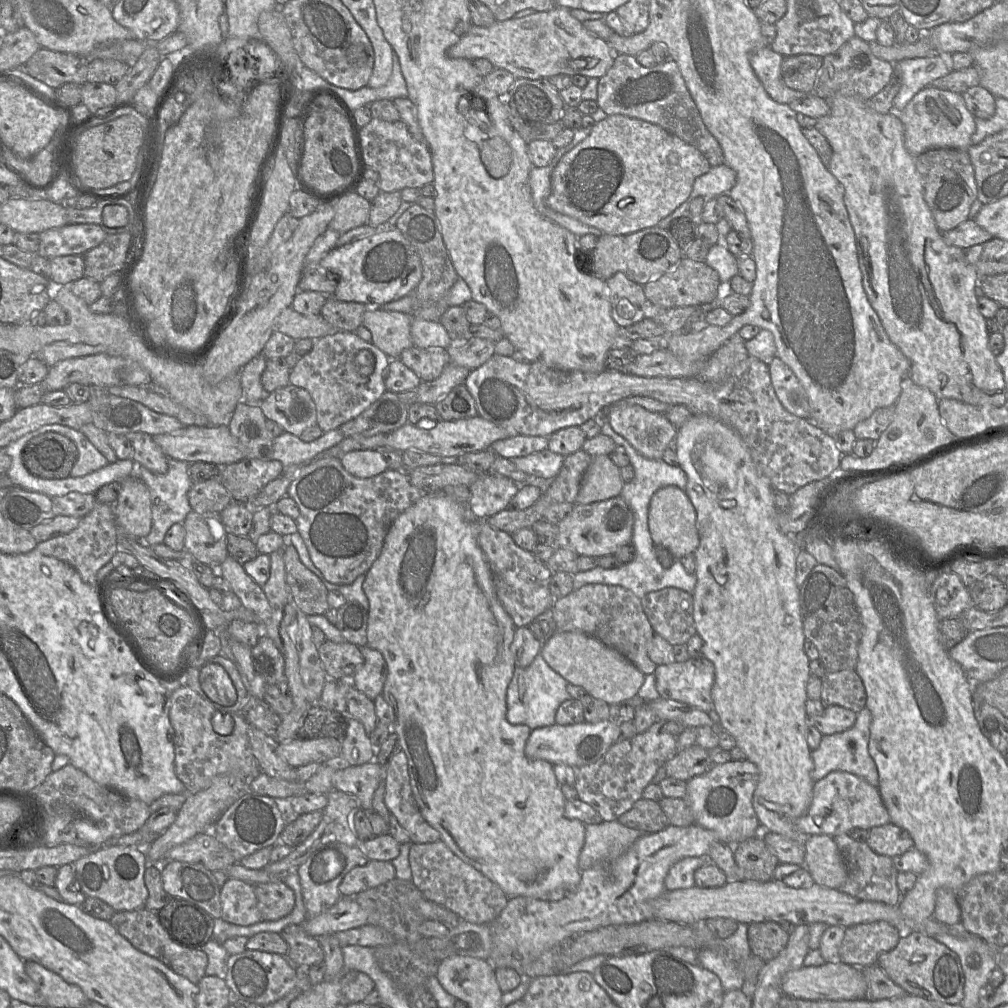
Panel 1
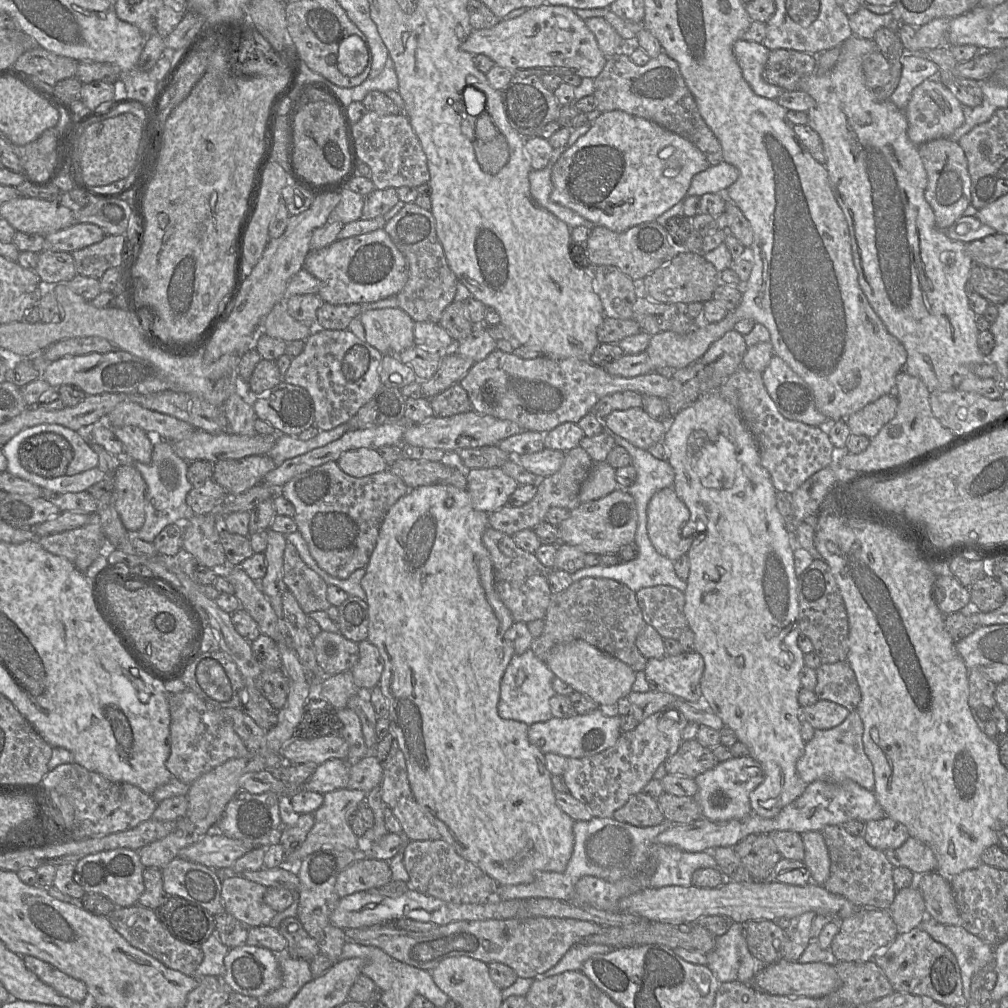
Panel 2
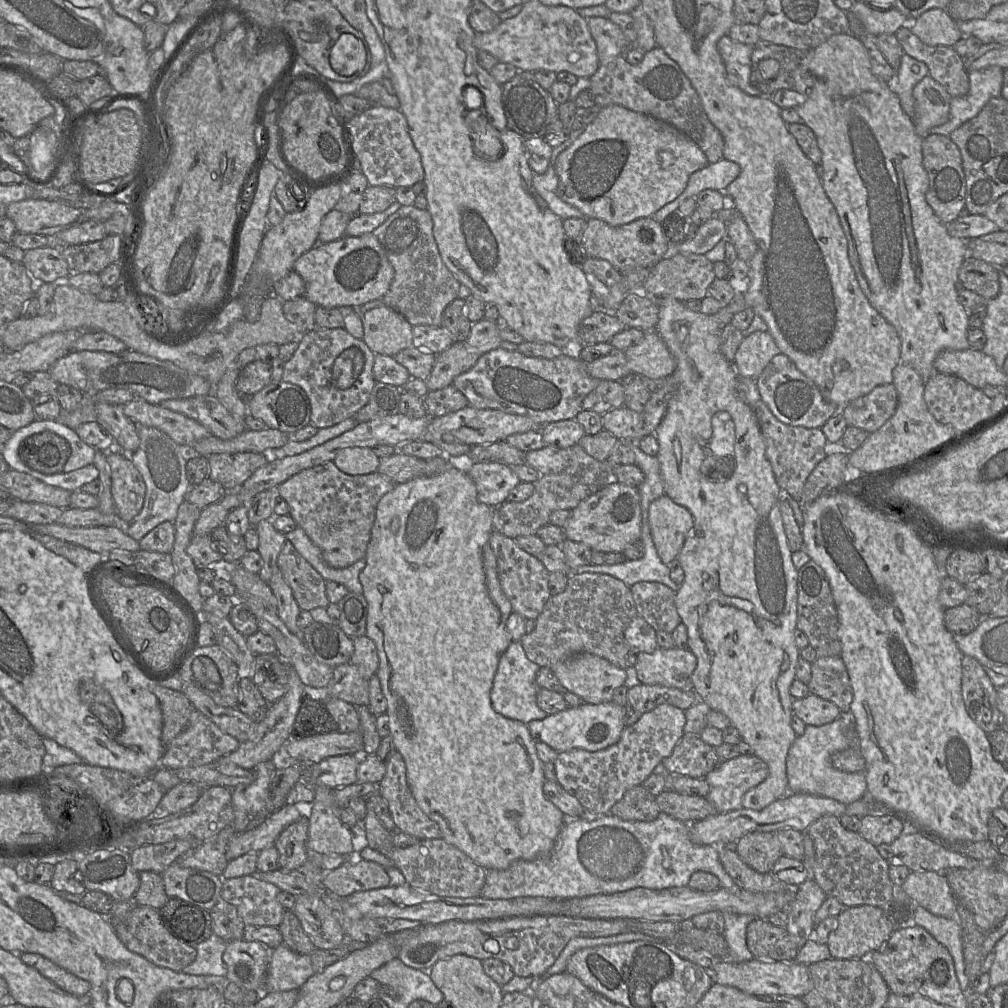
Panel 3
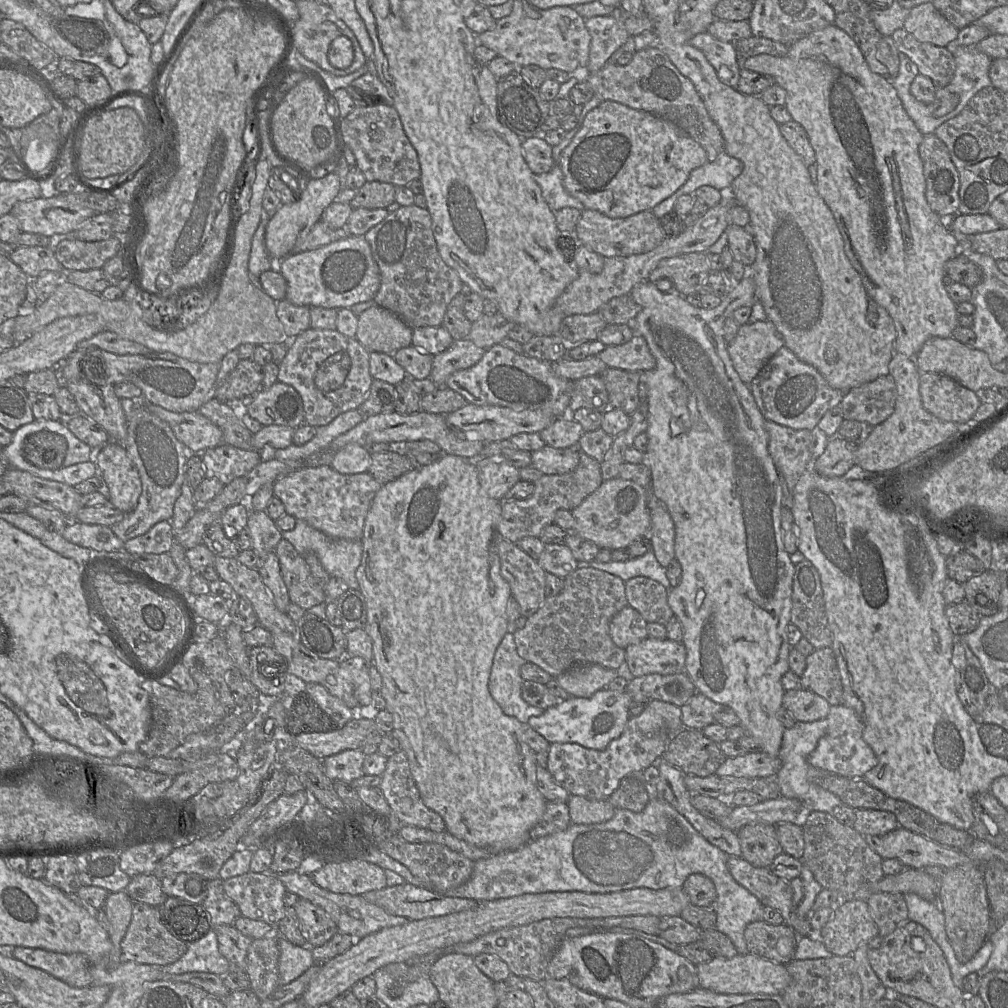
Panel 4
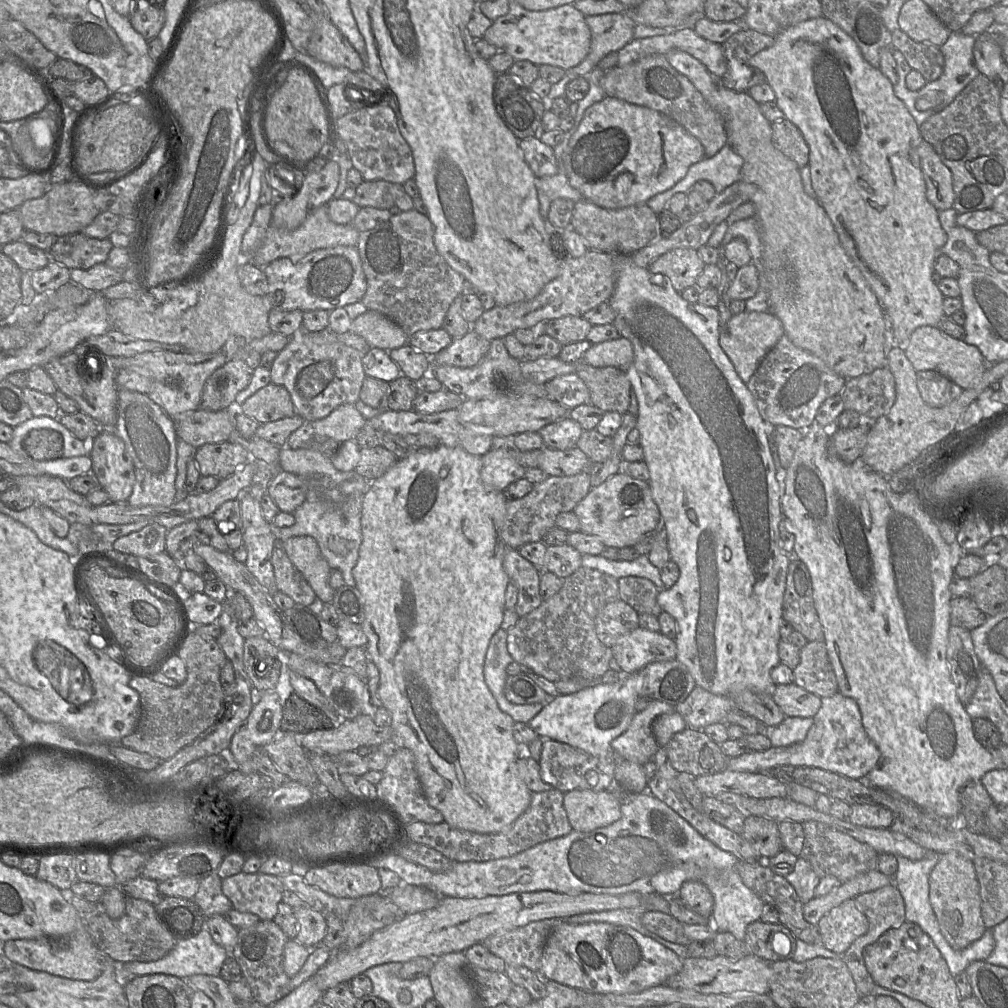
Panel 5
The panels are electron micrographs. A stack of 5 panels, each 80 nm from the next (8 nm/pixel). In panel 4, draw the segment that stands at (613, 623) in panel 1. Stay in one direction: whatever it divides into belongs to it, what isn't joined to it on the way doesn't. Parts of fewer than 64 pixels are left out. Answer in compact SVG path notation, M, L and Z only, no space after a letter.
M578 568L564 578L564 589L554 597L547 597L542 606L527 617L525 626L514 631L517 653L527 662L538 665L557 678L579 664L598 664L617 670L625 662L625 650L615 645L610 636L612 618L628 605L625 582L616 575L594 568Z

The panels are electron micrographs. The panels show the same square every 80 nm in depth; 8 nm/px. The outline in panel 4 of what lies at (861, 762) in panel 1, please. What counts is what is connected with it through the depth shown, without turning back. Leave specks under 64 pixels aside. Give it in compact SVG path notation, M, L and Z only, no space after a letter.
M822 719L813 722L797 721L792 728L785 728L778 756L782 765L775 776L775 780L779 785L781 796L797 799L811 811L832 813L835 807L843 804L842 801L835 794L809 782L807 779L810 767L807 758L816 748L819 739L825 735L827 726L827 720Z

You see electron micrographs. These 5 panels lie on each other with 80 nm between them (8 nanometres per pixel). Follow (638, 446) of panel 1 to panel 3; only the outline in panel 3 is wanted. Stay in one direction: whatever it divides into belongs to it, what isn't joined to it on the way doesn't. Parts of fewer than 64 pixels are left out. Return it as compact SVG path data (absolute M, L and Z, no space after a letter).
M623 406L611 409L602 415L603 429L613 434L620 442L638 442L645 437L642 413Z

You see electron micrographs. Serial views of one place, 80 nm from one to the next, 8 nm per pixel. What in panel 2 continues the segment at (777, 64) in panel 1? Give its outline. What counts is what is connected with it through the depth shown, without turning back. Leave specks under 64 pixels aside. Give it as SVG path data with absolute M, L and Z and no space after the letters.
M741 39L734 43L733 52L744 79L755 94L777 100L783 92L786 92L780 87L765 82L762 78L770 53L770 50L763 44Z

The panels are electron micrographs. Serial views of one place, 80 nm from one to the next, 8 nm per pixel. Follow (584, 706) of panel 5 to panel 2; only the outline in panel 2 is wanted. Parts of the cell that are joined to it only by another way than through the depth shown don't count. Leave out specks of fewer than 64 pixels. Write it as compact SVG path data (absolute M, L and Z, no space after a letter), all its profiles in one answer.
M597 708L590 713L576 714L568 718L552 717L528 727L529 742L543 754L556 753L566 758L583 758L598 754L613 746L621 735L620 716L613 710Z

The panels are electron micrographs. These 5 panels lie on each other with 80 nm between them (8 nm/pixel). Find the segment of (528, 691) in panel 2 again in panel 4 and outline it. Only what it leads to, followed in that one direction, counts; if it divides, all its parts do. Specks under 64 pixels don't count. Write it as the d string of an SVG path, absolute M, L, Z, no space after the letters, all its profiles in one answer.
M508 631L496 649L488 684L492 698L504 714L515 717L523 724L545 711L528 704L521 696L524 679L520 669L526 662L517 653L514 636Z

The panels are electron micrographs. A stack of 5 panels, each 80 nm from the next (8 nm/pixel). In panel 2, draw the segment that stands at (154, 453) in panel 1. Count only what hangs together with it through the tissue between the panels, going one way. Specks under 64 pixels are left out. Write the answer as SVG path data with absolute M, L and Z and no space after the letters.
M136 426L110 428L124 445L124 452L127 453L133 461L144 464L151 462L156 437L148 435L145 431Z

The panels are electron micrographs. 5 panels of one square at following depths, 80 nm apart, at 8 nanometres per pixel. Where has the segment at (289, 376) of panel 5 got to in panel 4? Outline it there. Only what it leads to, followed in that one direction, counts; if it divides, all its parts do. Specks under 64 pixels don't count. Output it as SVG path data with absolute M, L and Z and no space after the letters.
M309 328L290 340L289 350L279 364L278 381L294 387L302 397L305 423L319 427L338 415L358 409L370 391L370 352L356 339L337 330Z

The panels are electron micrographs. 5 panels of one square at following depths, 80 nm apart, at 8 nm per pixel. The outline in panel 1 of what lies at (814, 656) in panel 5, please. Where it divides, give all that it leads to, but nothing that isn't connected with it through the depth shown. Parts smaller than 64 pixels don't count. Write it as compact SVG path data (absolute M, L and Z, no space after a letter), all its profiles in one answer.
M855 669L827 672L822 678L821 701L858 713L866 706L866 691Z

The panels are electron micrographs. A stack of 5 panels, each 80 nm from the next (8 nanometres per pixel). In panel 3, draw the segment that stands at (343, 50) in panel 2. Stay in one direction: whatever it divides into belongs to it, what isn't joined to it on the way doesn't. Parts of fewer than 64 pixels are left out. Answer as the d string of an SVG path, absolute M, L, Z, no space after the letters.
M343 33L329 51L333 71L341 76L360 76L366 64L366 47L362 40Z

